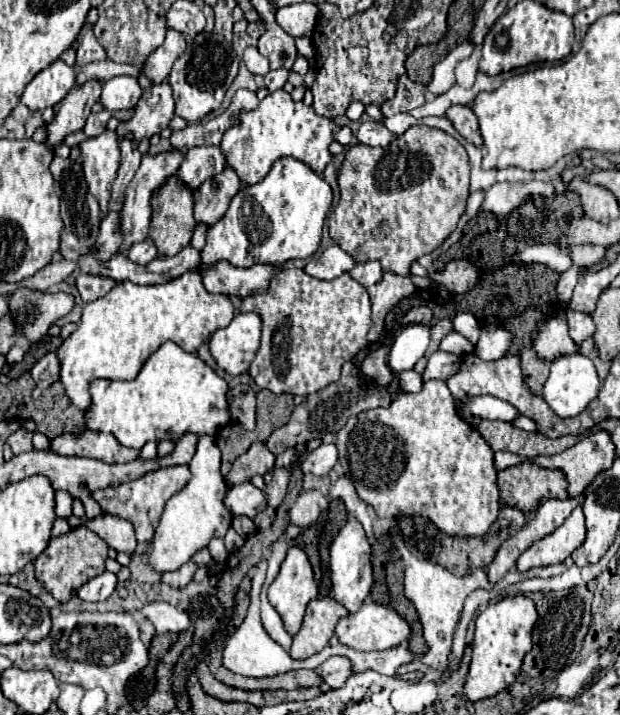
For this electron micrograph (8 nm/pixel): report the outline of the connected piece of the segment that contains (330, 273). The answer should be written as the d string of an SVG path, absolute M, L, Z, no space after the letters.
M337 244L329 246L321 258L313 258L307 262L307 266L303 268L305 274L319 278L319 280L333 280L345 272L349 272L355 266L355 260Z

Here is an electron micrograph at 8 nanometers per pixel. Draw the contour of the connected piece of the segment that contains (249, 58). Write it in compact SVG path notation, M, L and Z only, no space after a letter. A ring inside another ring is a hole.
M247 48L243 54L243 60L245 60L245 66L249 68L249 72L253 72L253 74L265 76L271 70L269 60L263 54L259 54L257 48Z

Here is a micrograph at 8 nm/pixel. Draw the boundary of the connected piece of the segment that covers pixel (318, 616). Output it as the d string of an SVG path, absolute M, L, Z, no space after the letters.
M315 598L307 604L307 612L303 618L301 630L293 636L291 646L291 658L307 658L327 646L327 642L333 636L335 624L339 618L347 616L343 604L339 604L333 598Z

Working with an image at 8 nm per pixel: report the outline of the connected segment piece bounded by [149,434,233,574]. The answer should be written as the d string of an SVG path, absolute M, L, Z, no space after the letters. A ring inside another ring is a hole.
M199 436L197 452L193 460L189 462L191 468L191 480L185 488L181 488L175 496L167 500L165 512L161 516L161 522L155 530L151 554L149 554L149 566L155 572L173 572L179 570L183 564L189 562L189 558L203 546L209 544L213 536L223 538L225 532L231 528L231 512L223 506L221 498L227 494L229 486L225 484L225 478L219 472L221 466L221 452L215 444L213 436Z

